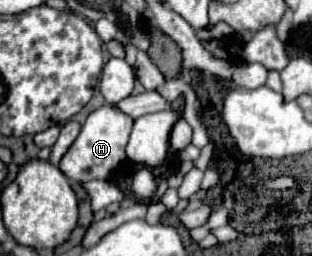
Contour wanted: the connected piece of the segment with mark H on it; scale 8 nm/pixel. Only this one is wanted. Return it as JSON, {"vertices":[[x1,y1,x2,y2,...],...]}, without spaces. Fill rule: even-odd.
{"vertices":[[103,104,99,110,91,112,67,154,59,162,59,170,75,182,87,180,107,180,125,160,125,146,129,142,129,134,133,128,133,120,127,118,121,110,115,110,109,104]]}

